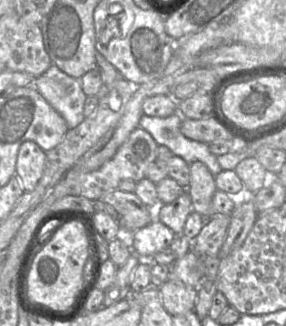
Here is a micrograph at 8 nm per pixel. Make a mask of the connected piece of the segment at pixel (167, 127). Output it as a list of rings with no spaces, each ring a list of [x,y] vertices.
[[[177,102],[177,111],[174,114],[172,114],[168,117],[151,117],[151,116],[147,116],[147,115],[142,115],[142,117],[139,120],[139,127],[146,130],[153,137],[153,139],[156,141],[156,143],[158,145],[163,145],[163,146],[168,147],[174,155],[181,157],[189,165],[195,161],[200,161],[209,168],[209,170],[211,171],[213,176],[216,176],[218,173],[220,173],[222,171],[222,168],[217,161],[217,156],[214,155],[209,150],[208,144],[206,144],[204,142],[190,140],[181,133],[180,127],[181,127],[181,123],[182,123],[183,119],[186,119],[186,118],[183,118],[180,115],[180,113],[178,112],[178,102]]]

